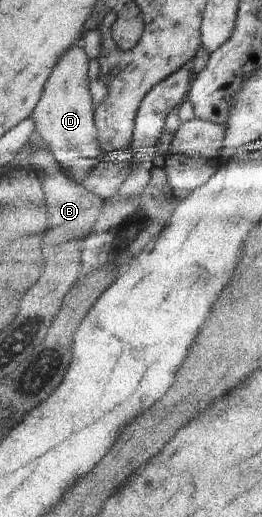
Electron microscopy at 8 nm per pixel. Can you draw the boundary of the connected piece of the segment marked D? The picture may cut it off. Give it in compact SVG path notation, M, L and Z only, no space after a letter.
M79 45L69 49L65 54L61 57L60 63L57 64L57 66L53 69L52 75L50 76L49 82L47 82L44 94L42 96L42 99L40 100L40 103L38 104L38 107L34 111L34 116L33 119L36 122L36 128L37 131L41 134L42 138L47 142L48 144L48 149L51 151L52 154L54 154L58 164L60 165L61 168L65 170L65 175L67 175L70 179L74 179L77 183L81 183L83 185L83 188L85 190L89 190L92 193L97 194L97 192L93 192L94 188L93 186L87 186L83 184L87 180L87 176L89 176L89 172L91 170L94 170L96 162L95 160L91 157L92 155L92 150L96 147L99 146L99 132L98 128L96 125L96 116L95 116L95 108L96 108L96 103L93 98L91 88L90 88L90 80L89 80L89 56L85 54L85 49L83 47L80 47Z

